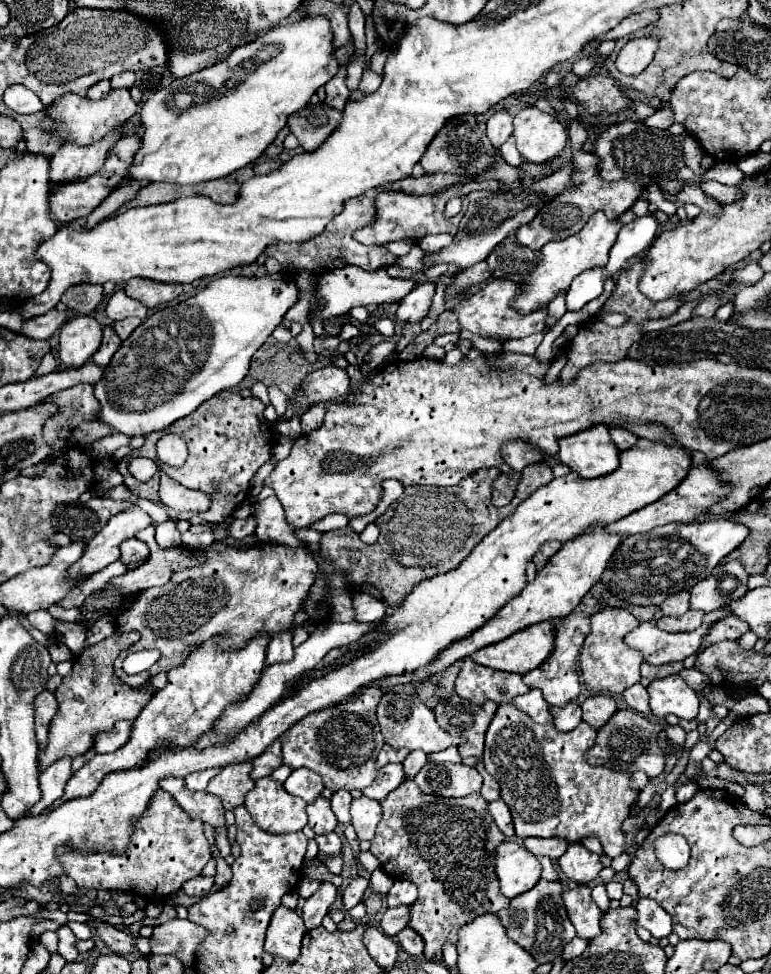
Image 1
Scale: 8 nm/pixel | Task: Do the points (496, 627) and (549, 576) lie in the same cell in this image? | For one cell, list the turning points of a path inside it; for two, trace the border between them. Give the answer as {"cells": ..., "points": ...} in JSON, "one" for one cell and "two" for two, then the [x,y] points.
{"cells":"one","points":[[537,588]]}

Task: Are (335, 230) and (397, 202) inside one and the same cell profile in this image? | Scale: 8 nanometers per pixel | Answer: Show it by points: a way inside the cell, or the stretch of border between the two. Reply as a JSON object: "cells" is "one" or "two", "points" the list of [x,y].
{"cells":"two","points":[[374,195],[377,207],[375,223],[369,227],[358,229],[353,236],[356,241],[367,246],[386,246]]}

